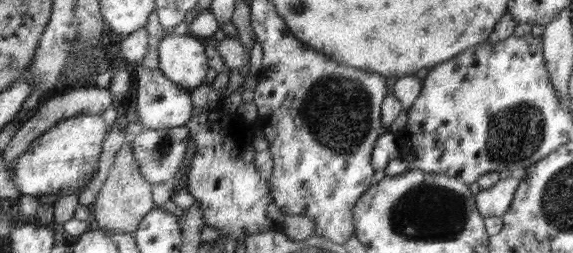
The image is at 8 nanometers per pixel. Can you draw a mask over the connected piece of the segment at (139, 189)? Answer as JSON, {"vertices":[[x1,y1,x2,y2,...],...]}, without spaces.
{"vertices":[[125,132,125,142,121,150,117,152,115,163,104,180,98,197,94,200,94,217,98,221,98,229,109,229,115,233,124,233,134,237,138,226,144,216,154,209,152,203,152,184,146,181,141,173,140,166,133,156,134,135]]}

